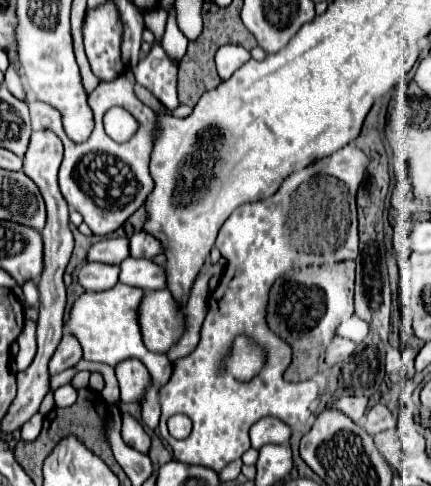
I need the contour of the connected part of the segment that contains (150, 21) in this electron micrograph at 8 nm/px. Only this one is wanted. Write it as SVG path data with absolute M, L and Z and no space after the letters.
M158 8L154 14L152 14L152 12L146 12L146 14L144 14L146 28L154 34L156 42L162 42L164 28L166 28L166 20L168 20L168 14L166 14L166 10L164 10L164 8Z

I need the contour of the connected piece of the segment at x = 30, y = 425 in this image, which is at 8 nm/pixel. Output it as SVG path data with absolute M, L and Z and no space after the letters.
M34 414L34 416L20 428L20 438L22 438L24 442L32 442L32 440L38 438L40 428L42 428L42 414Z

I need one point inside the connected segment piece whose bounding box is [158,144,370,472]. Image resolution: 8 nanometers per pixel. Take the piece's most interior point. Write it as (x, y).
(255, 241)

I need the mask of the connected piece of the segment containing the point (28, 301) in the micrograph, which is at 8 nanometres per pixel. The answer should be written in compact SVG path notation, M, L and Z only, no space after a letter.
M30 280L22 286L22 292L24 292L24 306L26 308L36 308L38 306L38 290L36 290L36 284Z

